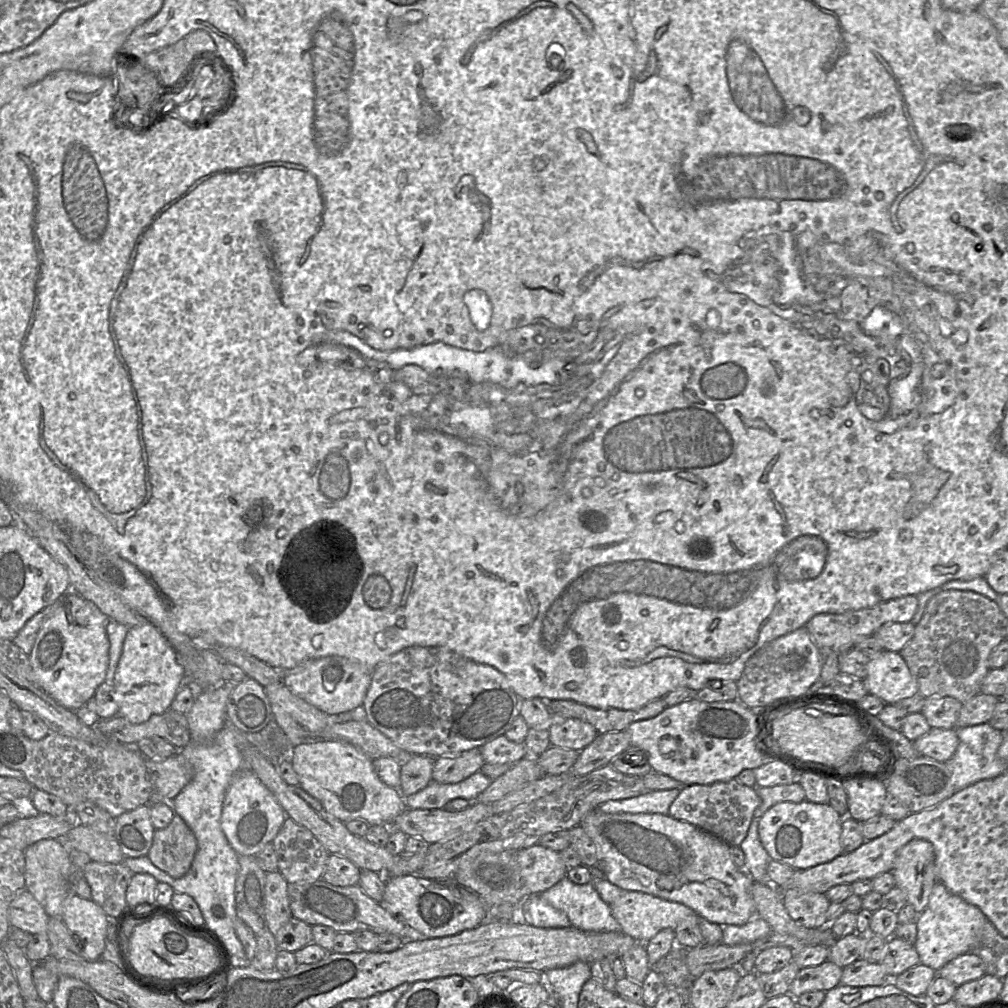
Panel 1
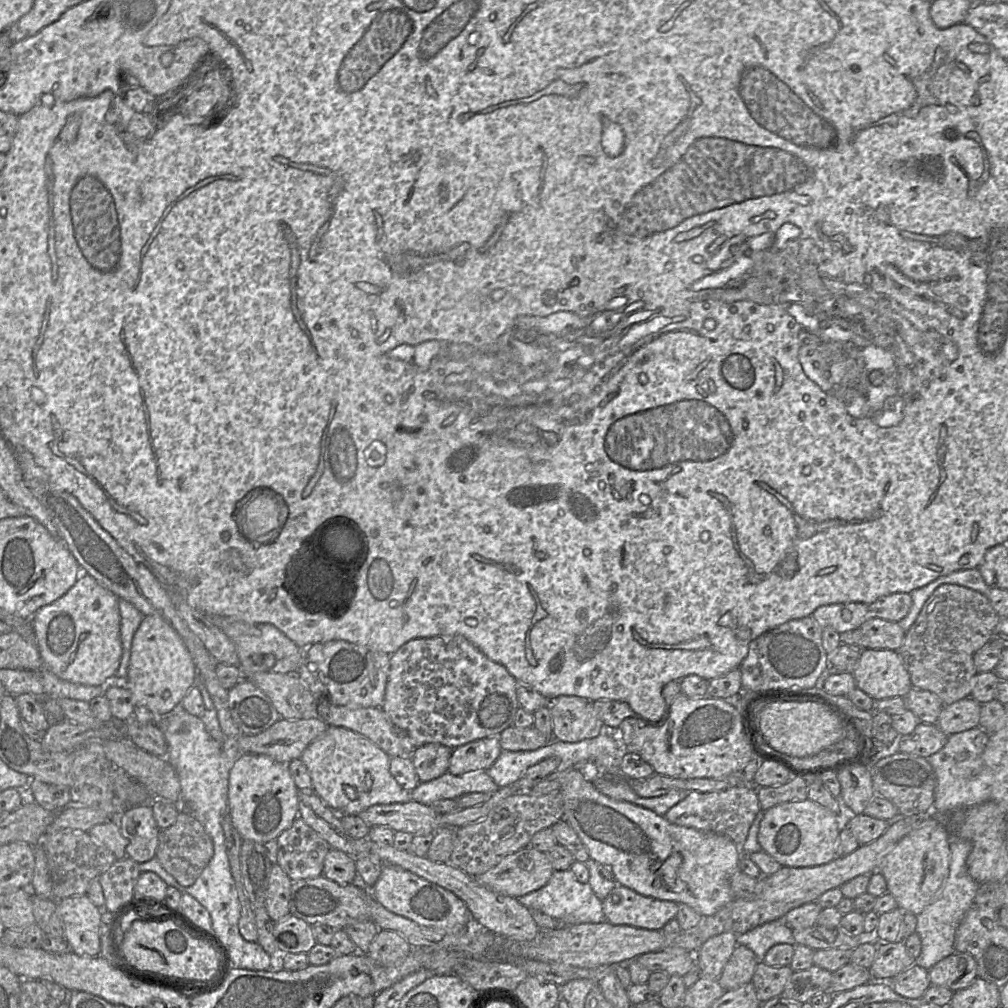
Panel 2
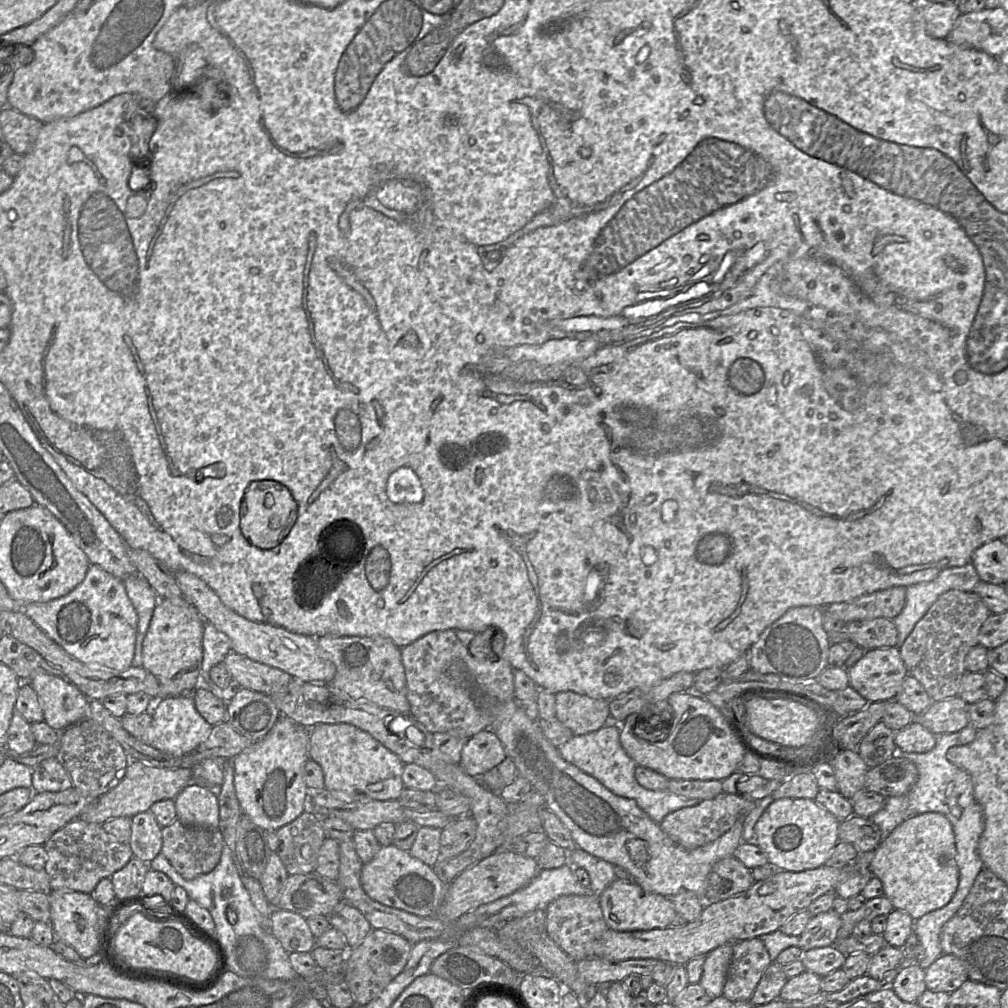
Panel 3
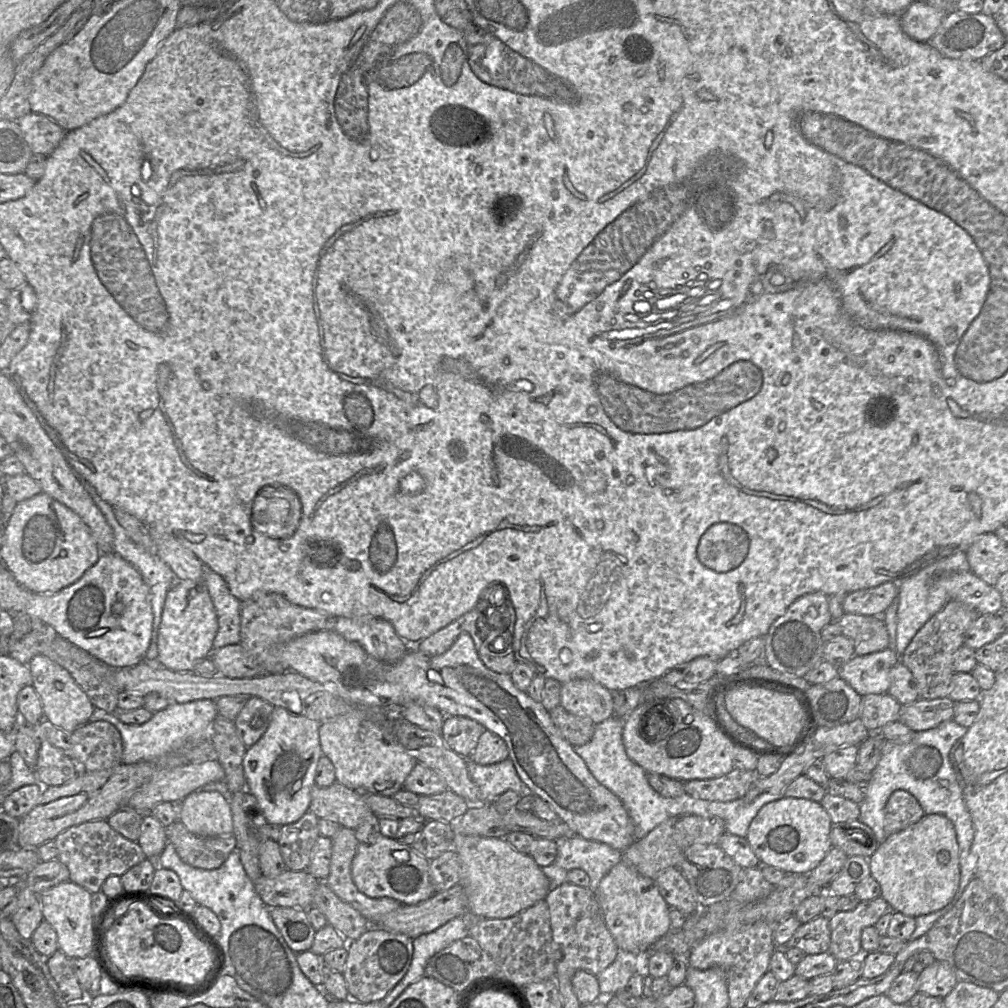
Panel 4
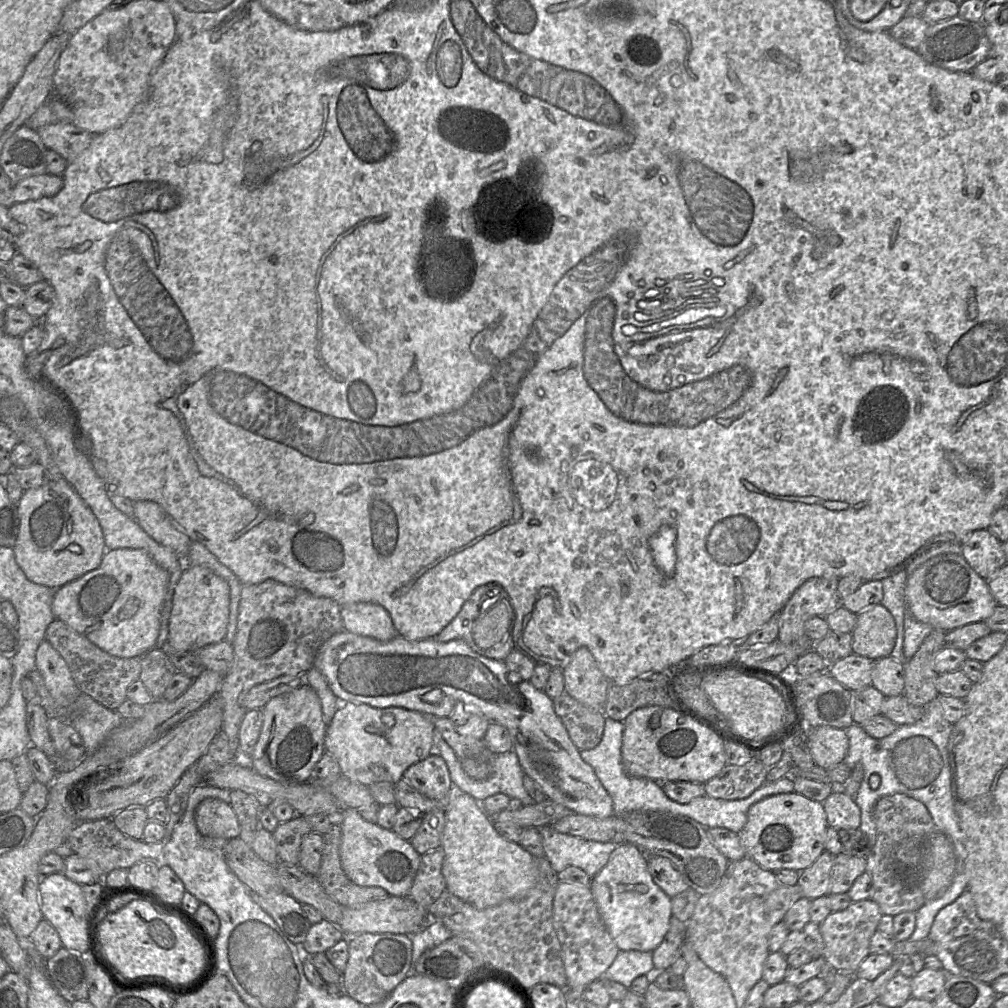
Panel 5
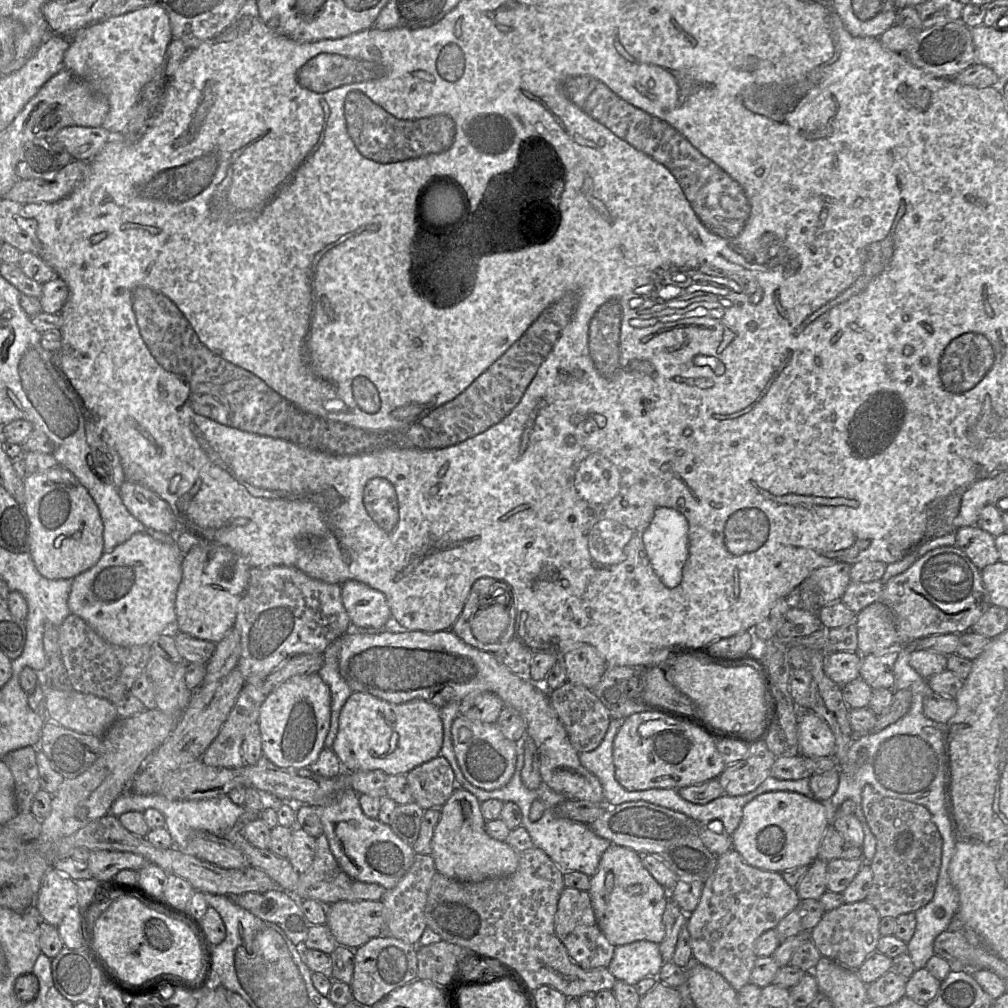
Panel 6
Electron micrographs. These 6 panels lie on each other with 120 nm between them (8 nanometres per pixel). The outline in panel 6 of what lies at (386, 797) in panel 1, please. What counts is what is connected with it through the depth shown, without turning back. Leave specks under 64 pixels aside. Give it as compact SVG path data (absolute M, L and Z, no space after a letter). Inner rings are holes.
M353 692L341 710L338 733L331 749L345 771L382 770L386 775L406 775L416 766L438 756L442 742L440 709L435 705L424 700L393 704L368 693Z

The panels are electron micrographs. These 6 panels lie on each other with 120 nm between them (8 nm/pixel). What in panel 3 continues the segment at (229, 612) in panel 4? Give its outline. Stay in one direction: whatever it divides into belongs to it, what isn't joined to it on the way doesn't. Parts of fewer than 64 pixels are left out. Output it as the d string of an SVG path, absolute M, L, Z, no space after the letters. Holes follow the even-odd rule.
M204 623L204 635L202 640L203 659L200 670L200 685L198 687L211 688L213 693L222 693L217 690L209 676L213 666L223 662L231 651L230 639L218 631L212 624Z

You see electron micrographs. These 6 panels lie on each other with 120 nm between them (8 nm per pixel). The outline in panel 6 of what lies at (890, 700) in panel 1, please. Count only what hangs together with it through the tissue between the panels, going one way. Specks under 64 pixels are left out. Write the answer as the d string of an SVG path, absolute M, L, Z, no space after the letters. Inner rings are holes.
M834 652L825 654L824 671L827 676L839 686L860 677L861 655L855 652Z

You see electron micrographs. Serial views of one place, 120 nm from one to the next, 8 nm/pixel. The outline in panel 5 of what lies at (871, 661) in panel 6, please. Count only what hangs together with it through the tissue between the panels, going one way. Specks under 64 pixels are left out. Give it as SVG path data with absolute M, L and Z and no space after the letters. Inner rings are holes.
M891 656L875 661L872 670L872 686L885 697L902 695L905 685L904 664Z

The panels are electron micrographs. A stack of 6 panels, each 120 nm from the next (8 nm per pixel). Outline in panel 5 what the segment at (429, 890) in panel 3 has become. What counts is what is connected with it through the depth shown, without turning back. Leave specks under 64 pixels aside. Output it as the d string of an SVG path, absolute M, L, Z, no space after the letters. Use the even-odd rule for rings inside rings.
M343 808L334 822L341 826L340 862L347 877L359 886L379 886L389 895L407 897L421 861L410 841L366 821L355 808Z

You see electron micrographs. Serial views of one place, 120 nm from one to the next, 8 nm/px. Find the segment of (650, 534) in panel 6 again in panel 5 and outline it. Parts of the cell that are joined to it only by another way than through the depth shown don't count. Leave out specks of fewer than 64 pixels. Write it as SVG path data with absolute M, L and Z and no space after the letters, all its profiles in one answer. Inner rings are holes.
M662 526L649 540L649 547L657 568L667 577L671 577L675 571L676 530L670 526Z

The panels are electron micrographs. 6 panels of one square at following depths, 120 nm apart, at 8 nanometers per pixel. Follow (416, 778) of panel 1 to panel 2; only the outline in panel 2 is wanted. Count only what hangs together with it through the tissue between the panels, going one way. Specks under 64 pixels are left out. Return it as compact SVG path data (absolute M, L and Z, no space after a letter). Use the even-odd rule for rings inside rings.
M428 743L411 755L415 772L420 782L436 779L448 771L453 749L438 743Z

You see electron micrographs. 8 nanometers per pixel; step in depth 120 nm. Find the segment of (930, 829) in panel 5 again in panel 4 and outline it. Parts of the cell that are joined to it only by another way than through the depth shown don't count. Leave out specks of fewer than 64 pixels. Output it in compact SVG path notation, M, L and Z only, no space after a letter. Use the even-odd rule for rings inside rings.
M905 790L893 792L885 806L884 829L886 836L902 831L924 817L917 799Z

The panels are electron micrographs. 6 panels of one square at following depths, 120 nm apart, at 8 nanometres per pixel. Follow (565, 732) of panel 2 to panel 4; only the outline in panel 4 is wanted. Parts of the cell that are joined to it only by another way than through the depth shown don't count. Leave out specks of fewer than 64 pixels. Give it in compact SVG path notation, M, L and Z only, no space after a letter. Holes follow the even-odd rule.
M591 679L563 683L560 705L573 715L590 718L595 725L614 715L613 693Z

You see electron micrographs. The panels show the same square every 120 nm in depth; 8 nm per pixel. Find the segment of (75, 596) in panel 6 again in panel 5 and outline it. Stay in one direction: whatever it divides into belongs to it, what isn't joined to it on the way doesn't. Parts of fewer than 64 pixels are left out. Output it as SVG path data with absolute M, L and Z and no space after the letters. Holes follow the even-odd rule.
M106 550L98 568L55 590L52 612L108 654L142 657L156 646L168 573L143 550Z

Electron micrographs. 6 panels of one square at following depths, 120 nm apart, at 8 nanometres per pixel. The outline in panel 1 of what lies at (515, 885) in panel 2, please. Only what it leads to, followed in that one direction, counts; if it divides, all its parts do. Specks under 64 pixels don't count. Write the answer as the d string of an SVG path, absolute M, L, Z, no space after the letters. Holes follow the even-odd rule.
M539 843L517 852L523 884L529 894L540 894L560 880L568 871L560 854Z

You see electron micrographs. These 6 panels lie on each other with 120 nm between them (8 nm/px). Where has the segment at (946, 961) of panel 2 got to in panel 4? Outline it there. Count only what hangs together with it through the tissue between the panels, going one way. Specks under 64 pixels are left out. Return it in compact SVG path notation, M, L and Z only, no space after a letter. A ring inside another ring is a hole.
M936 960L918 975L918 992L943 998L952 991L957 982L950 965L945 961Z

